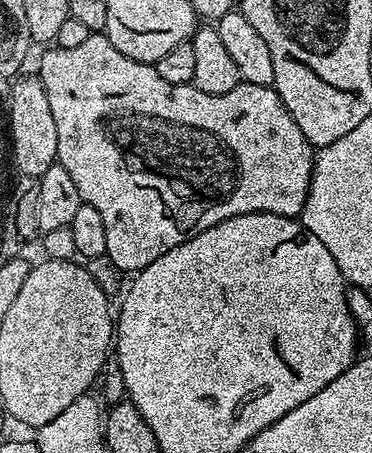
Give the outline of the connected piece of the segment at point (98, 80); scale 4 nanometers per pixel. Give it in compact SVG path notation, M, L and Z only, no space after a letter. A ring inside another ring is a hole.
M93 34L90 38L86 38L86 42L73 46L71 50L52 46L45 52L48 53L40 60L38 75L46 90L46 98L50 98L50 114L54 114L54 127L58 130L57 161L62 166L66 166L66 171L70 173L70 178L78 189L81 201L94 206L94 210L98 210L98 215L101 216L106 229L104 254L108 255L124 274L135 274L142 271L146 266L150 266L150 262L154 262L154 258L162 258L166 250L174 250L174 246L202 234L202 230L210 230L210 226L226 218L234 218L251 212L265 212L296 218L303 212L312 182L314 149L312 143L306 138L306 134L298 130L298 122L290 118L275 88L241 82L238 86L234 86L234 90L229 90L226 94L202 94L202 90L195 88L192 83L165 82L155 66L143 64L134 58L126 58L122 50L114 50L112 43L103 34Z

